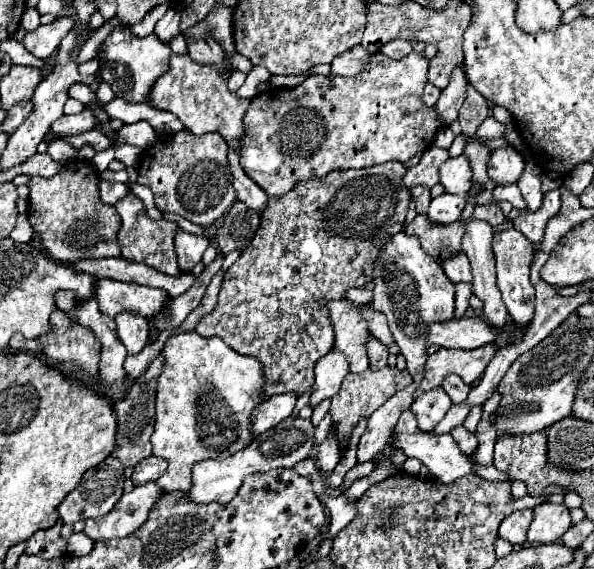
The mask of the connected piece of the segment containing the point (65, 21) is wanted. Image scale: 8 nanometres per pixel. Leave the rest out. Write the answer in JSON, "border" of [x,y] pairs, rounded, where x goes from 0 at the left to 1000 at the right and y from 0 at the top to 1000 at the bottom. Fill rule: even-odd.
{"border":[[[99,28],[93,39],[79,42],[79,46],[66,46],[56,56],[45,56],[35,70],[35,77],[62,102],[82,102],[96,84],[99,74],[116,60],[116,53],[123,49],[123,32],[120,28]]]}

